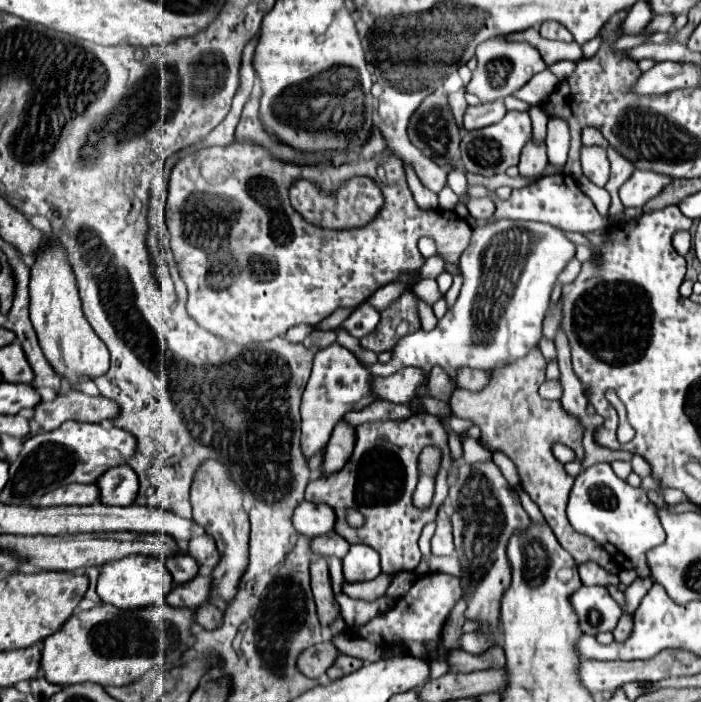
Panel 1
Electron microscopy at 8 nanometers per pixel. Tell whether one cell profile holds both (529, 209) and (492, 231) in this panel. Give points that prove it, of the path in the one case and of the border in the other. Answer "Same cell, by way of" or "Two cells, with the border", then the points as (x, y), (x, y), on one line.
Two cells, with the border (492, 220), (511, 219), (524, 221), (539, 221), (558, 226), (559, 228), (562, 228), (565, 231)

